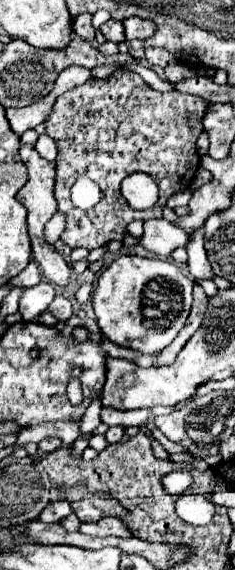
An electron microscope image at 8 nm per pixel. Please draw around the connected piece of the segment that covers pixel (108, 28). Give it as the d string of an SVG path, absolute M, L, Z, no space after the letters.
M110 19L110 21L106 21L106 23L100 27L100 31L104 33L104 37L106 37L108 41L114 41L114 43L124 41L124 25L122 25L122 21Z

